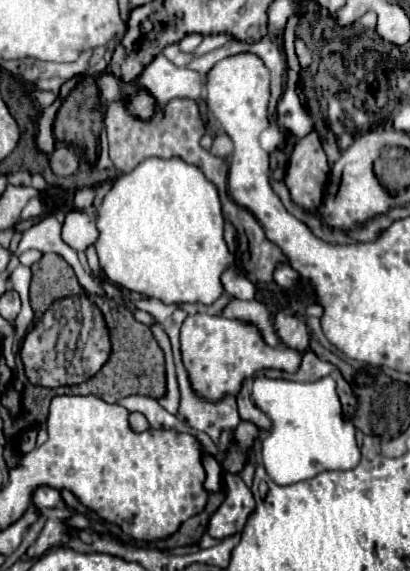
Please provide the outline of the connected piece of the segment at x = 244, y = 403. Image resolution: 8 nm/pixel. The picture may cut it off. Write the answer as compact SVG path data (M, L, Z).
M246 384L242 388L242 392L238 394L238 410L240 410L240 418L242 420L248 420L248 422L260 426L262 432L268 432L272 428L272 420L252 400L248 400L248 388L246 388Z

